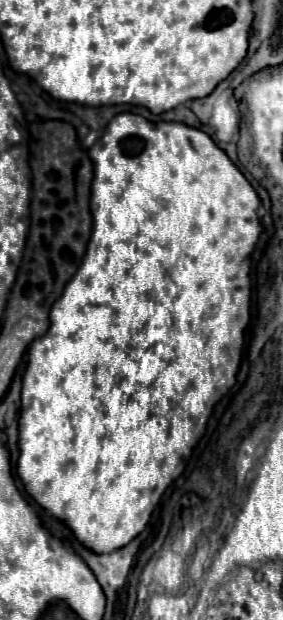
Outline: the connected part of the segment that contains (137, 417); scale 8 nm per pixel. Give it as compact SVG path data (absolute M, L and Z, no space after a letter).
M117 114L105 134L89 148L93 160L93 236L77 276L65 286L61 300L53 306L51 328L45 336L31 342L27 350L27 372L21 388L19 408L19 460L17 474L27 494L53 518L65 522L75 538L93 552L115 552L129 544L147 526L165 488L183 474L185 458L206 431L214 406L236 384L245 349L244 330L250 314L249 256L261 232L257 218L259 196L227 154L213 140L195 128L177 122L149 122L137 114Z

